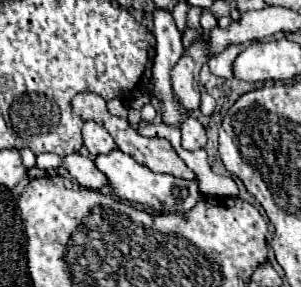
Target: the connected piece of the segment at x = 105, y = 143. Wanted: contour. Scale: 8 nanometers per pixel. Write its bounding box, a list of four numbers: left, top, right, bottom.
[82,122,116,158]

